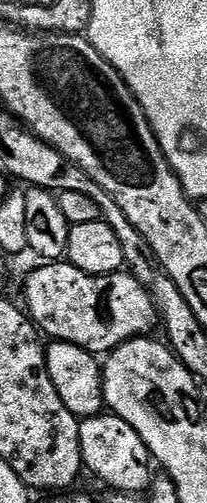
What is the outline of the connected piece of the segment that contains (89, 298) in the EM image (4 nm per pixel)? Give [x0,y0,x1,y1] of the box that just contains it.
[24,259,158,355]

